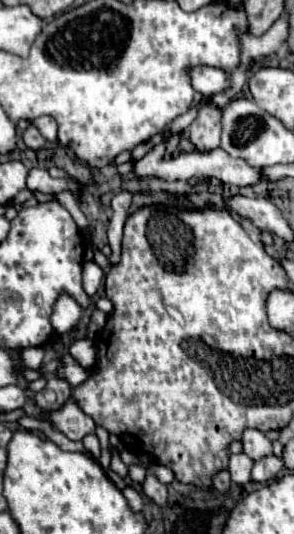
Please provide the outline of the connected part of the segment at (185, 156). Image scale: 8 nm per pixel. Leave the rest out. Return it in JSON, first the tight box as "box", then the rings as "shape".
{"box":[132,144,260,186],"shape":[[[156,144],[144,158],[140,160],[132,160],[132,174],[136,174],[138,178],[162,178],[168,182],[174,180],[190,180],[190,178],[218,178],[224,184],[232,184],[232,186],[252,186],[256,182],[260,182],[260,174],[258,168],[248,166],[244,160],[240,158],[232,158],[228,156],[222,148],[210,150],[210,152],[202,152],[202,150],[182,150],[178,154],[166,156],[166,144]]]}

